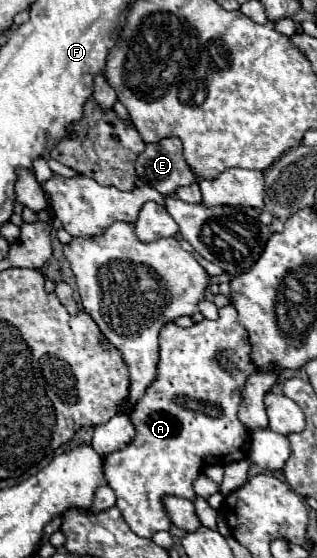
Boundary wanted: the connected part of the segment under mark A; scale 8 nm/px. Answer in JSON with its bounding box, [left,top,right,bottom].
[103,304,257,538]

